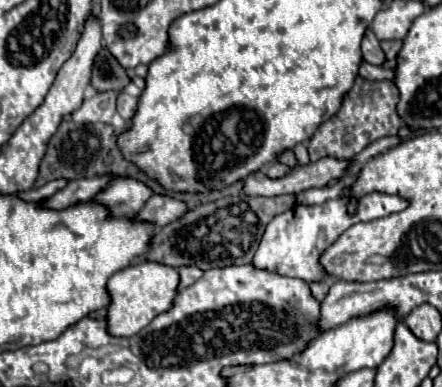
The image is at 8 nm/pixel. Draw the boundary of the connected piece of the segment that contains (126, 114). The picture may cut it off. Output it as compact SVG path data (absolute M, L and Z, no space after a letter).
M122 91L120 97L118 97L118 113L120 113L120 117L126 123L130 123L132 117L134 117L134 113L136 113L136 109L138 109L138 99L134 99L134 97L130 97L128 93Z

